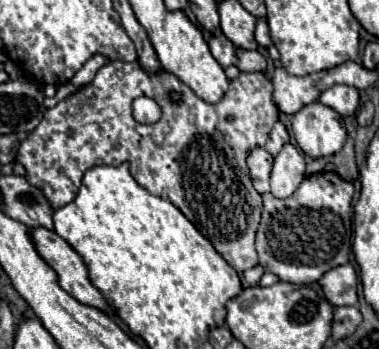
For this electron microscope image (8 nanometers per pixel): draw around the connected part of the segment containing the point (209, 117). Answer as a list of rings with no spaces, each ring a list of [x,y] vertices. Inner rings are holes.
[[[110,61],[96,73],[92,83],[80,87],[74,95],[66,97],[64,101],[60,101],[44,113],[40,125],[28,135],[28,139],[20,143],[16,161],[20,161],[26,167],[26,179],[34,187],[44,191],[54,209],[68,205],[76,197],[82,177],[90,167],[118,167],[122,163],[130,163],[132,177],[144,189],[148,189],[152,195],[172,201],[194,223],[194,227],[216,247],[216,251],[230,265],[234,265],[238,273],[244,273],[246,269],[258,265],[254,239],[262,213],[262,197],[252,187],[246,157],[250,149],[266,145],[266,137],[270,135],[270,129],[276,121],[278,107],[272,99],[272,83],[260,71],[240,73],[236,79],[230,81],[228,91],[218,103],[206,103],[186,83],[182,83],[176,75],[168,73],[166,69],[162,69],[162,77],[150,77],[150,73],[146,73],[146,69],[138,65],[138,61]],[[170,91],[182,93],[182,103],[170,103]],[[142,95],[154,99],[160,105],[160,121],[144,125],[134,119],[132,101]]]

